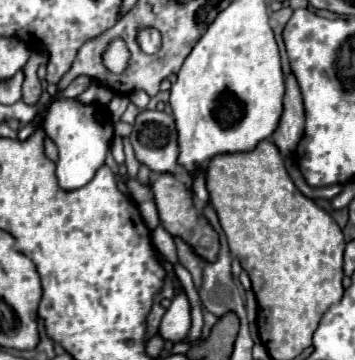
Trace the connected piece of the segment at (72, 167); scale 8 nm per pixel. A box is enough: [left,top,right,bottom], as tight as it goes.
[38,96,114,190]

